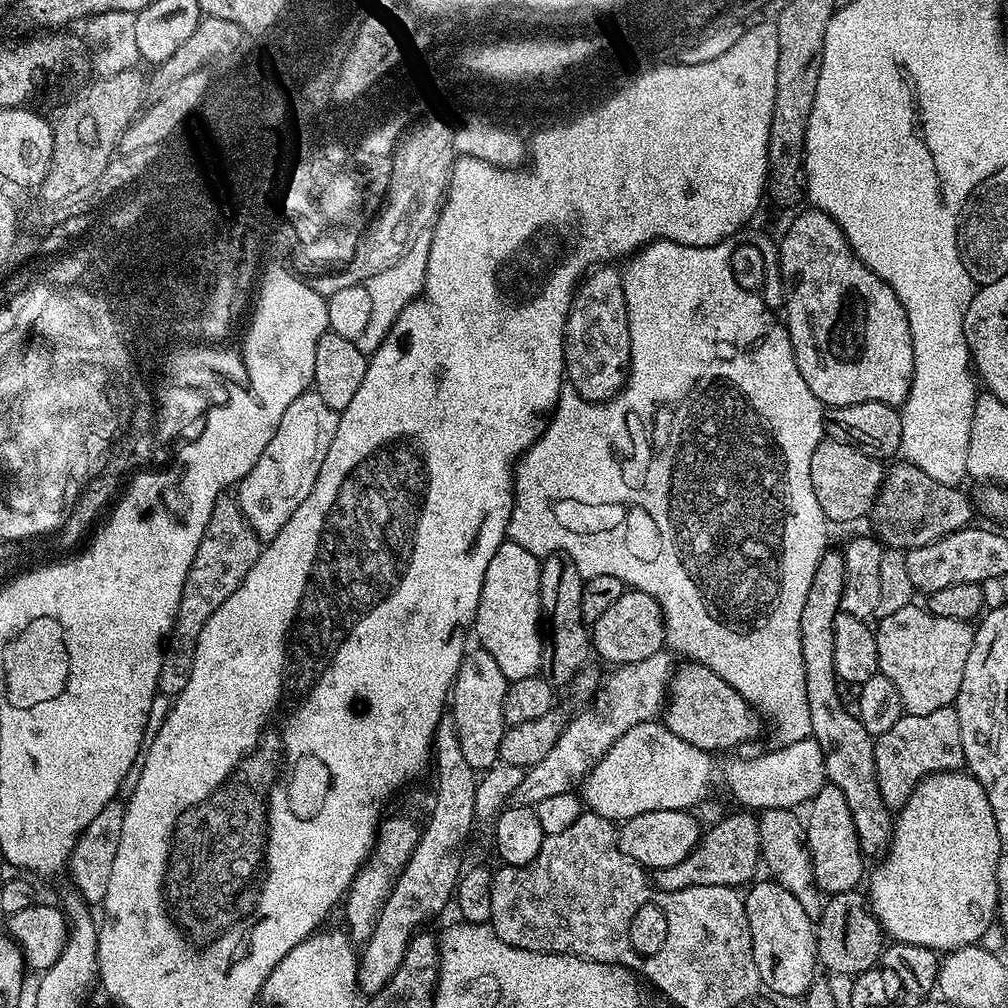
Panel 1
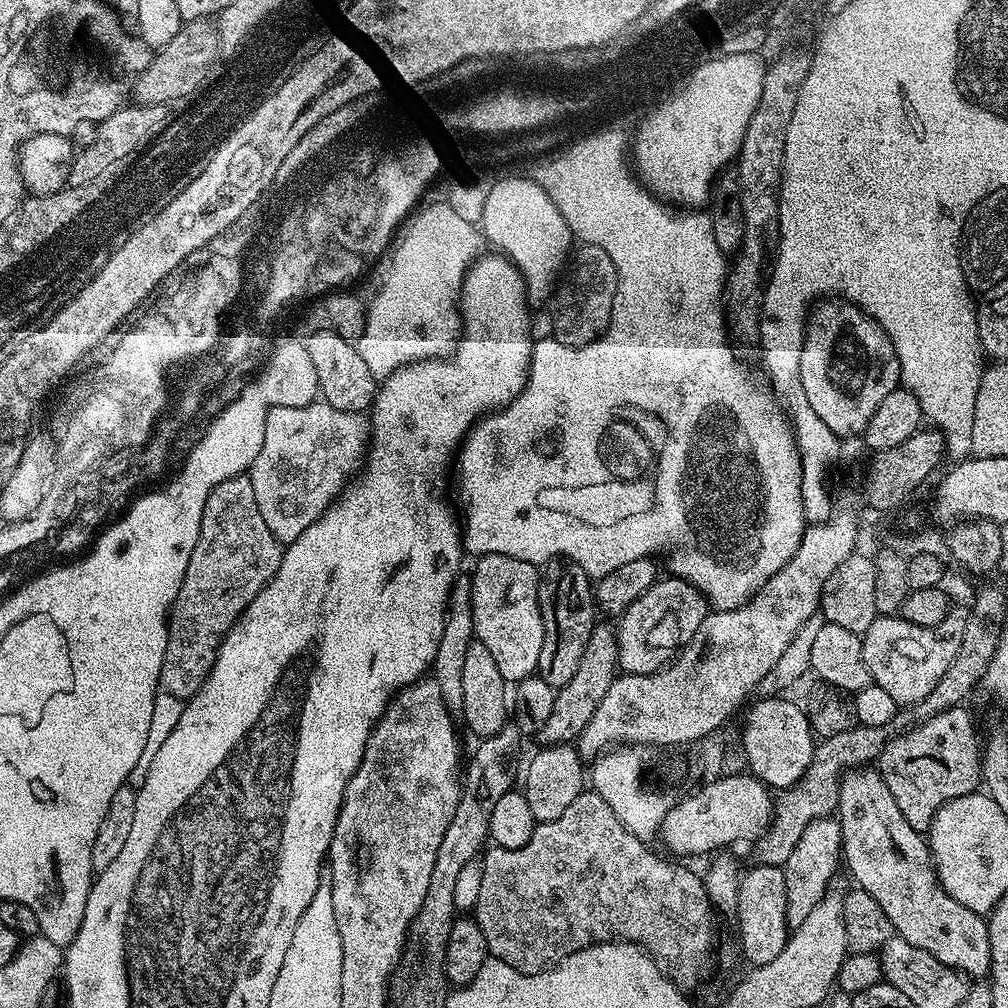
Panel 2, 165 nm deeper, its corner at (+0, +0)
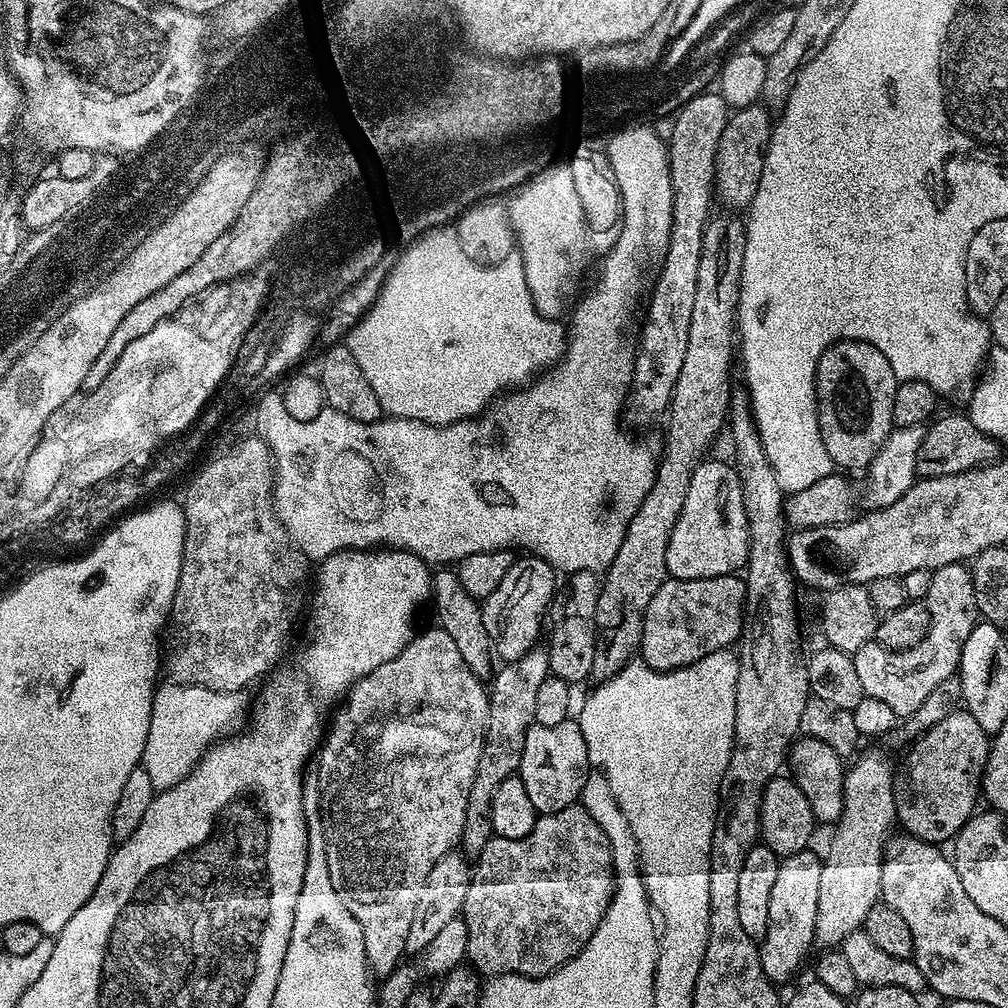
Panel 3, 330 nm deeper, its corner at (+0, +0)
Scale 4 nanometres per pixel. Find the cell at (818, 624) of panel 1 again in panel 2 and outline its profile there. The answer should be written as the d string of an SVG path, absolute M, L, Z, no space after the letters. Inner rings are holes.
M875 767L852 768L840 777L840 794L838 796L836 812L838 813L840 829L842 830L843 863L846 865L846 868L848 864L848 872L856 879L855 883L862 890L866 890L866 894L870 894L870 898L874 898L874 902L878 902L878 906L882 906L886 918L890 918L893 933L903 938L906 942L910 942L910 946L918 946L918 950L926 950L926 954L934 954L934 958L938 958L940 962L956 969L958 972L963 972L965 977L987 977L992 967L987 919L979 912L966 910L966 906L962 906L962 902L954 902L954 898L950 898L950 894L946 894L946 890L940 884L940 877L936 875L936 866L932 859L932 849L929 848L927 839L921 833L916 832L914 826L910 826L910 822L906 822L906 818L902 818L902 810L898 810L898 806L894 803L894 794L890 794L890 789L886 787L886 782L880 777L879 771Z

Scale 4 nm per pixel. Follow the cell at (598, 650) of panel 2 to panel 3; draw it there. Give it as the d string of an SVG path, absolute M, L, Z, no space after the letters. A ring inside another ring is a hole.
M724 214L728 216L713 215L709 219L708 225L704 228L702 234L702 254L698 258L698 286L694 286L694 310L690 314L690 334L686 334L686 359L682 362L682 370L678 370L678 382L672 391L672 403L668 406L666 413L666 421L668 420L668 429L664 432L664 452L659 453L658 463L656 465L656 477L654 478L654 486L650 486L650 494L646 494L646 498L642 502L642 506L632 515L632 521L628 524L628 529L624 535L622 546L618 546L618 554L614 554L614 562L606 569L602 576L600 593L598 594L598 606L596 607L596 645L594 646L594 666L592 667L591 679L599 682L608 680L615 676L616 672L629 663L637 655L640 639L642 638L642 622L644 621L644 611L650 602L650 598L654 598L654 594L658 594L658 586L662 586L666 577L669 575L666 564L667 543L670 542L671 531L674 530L675 523L678 520L679 512L682 510L684 501L686 501L686 492L690 487L691 475L694 474L696 465L705 459L708 447L712 444L712 439L725 427L728 419L728 403L732 401L732 393L734 385L728 381L728 375L732 372L732 360L734 364L734 333L736 332L736 304L740 300L740 283L742 282L742 258L746 254L746 224L743 219L740 220L739 215Z

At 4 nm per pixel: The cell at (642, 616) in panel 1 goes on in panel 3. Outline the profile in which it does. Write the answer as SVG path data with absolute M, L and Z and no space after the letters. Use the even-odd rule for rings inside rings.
M736 574L692 581L665 579L644 611L639 659L654 670L669 672L698 662L706 654L731 649L744 630L747 599L745 581Z

